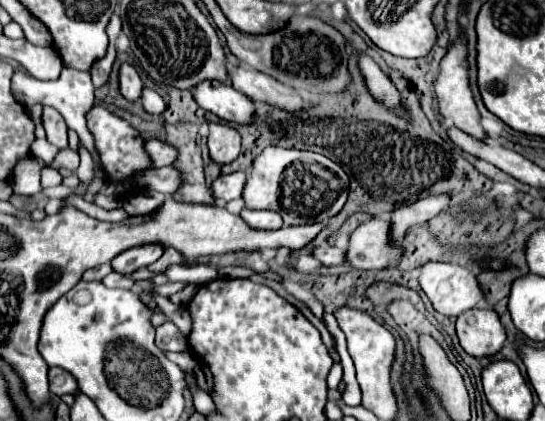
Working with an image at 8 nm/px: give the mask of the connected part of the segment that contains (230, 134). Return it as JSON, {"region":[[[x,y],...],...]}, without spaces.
{"region":[[[210,122],[210,136],[208,136],[208,148],[210,156],[218,164],[228,164],[238,158],[240,154],[240,142],[242,136],[236,128],[220,122]]]}

